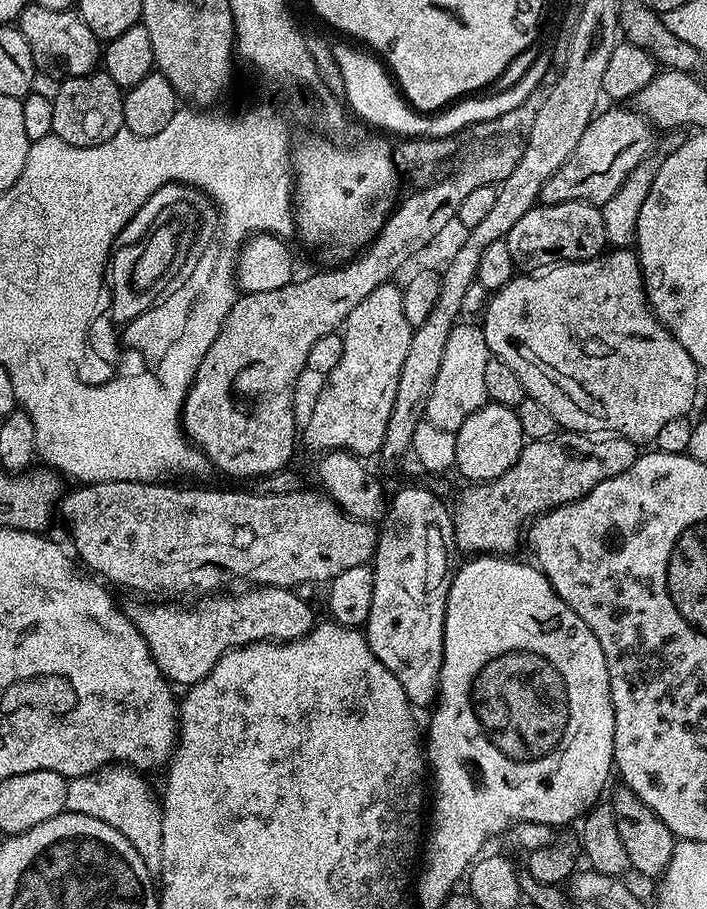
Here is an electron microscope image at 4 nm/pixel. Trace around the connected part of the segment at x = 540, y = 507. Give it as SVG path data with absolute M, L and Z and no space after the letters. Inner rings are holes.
M557 431L545 440L528 440L518 462L506 474L493 480L467 485L468 489L451 505L452 539L464 554L512 554L522 544L526 525L542 512L580 500L598 482L622 474L636 460L637 445L615 434L597 438L583 432Z

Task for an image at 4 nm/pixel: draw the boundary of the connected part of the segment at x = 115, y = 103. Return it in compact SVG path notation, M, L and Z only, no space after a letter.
M103 70L85 76L70 76L59 81L52 96L54 106L54 126L52 135L70 142L70 146L98 146L110 142L114 134L124 128L124 92Z

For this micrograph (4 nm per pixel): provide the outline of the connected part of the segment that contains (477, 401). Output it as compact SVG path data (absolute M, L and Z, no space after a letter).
M457 322L450 330L443 351L441 368L434 378L433 388L429 392L426 419L438 430L457 432L462 422L474 414L488 400L486 394L485 371L490 353L486 346L484 329L479 323L464 324Z

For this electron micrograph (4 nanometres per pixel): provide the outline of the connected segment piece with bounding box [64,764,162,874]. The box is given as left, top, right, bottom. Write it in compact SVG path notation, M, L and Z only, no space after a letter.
M106 764L90 774L73 776L66 786L65 809L69 812L85 812L106 826L114 826L134 850L149 872L158 874L162 870L162 800L144 780L139 771L126 764Z

